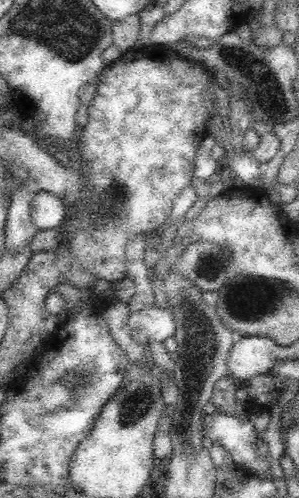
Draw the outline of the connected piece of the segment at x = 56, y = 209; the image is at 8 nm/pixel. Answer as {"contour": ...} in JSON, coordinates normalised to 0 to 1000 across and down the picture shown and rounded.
{"contour":[[[134,382],[100,406],[100,428],[114,452],[130,462],[194,456],[221,432],[221,408],[187,392]]]}

